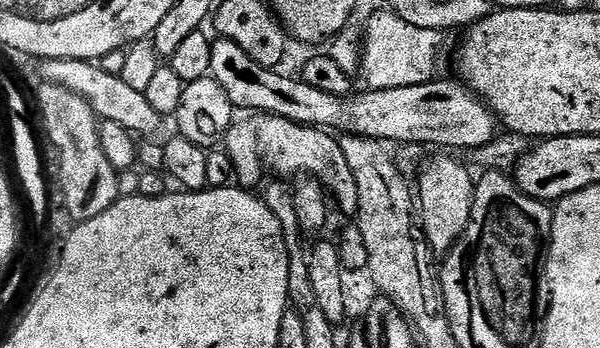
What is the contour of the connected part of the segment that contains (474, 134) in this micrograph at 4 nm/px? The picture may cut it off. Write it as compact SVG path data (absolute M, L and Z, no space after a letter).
M229 42L214 44L214 59L221 64L222 59L226 59L222 64L222 73L217 73L216 79L220 86L224 86L228 102L232 102L238 110L247 108L245 111L250 114L279 116L311 128L367 136L391 145L435 144L438 150L479 148L492 142L500 128L489 104L457 79L435 78L420 86L400 86L396 90L379 92L366 90L363 96L333 96L324 94L324 90L307 84L301 78L293 80L290 76L281 76L281 71L260 66L260 62L252 62L252 58L248 58L240 46Z

